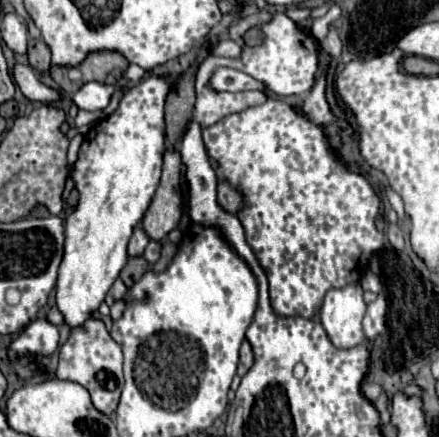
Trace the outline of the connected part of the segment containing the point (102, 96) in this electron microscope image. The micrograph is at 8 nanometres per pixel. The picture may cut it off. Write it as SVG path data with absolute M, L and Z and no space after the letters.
M90 81L78 93L74 93L72 101L78 105L78 109L102 111L102 109L108 107L112 95L114 95L114 87L112 85Z

